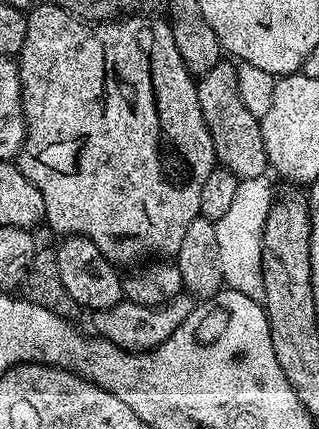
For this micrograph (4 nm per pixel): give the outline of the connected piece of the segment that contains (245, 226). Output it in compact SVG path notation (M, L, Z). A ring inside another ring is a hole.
M263 175L240 180L234 190L234 198L215 221L223 283L235 292L253 298L264 291L264 271L260 268L264 257L264 227L274 203L274 192L272 196L272 184L268 179L267 175Z

